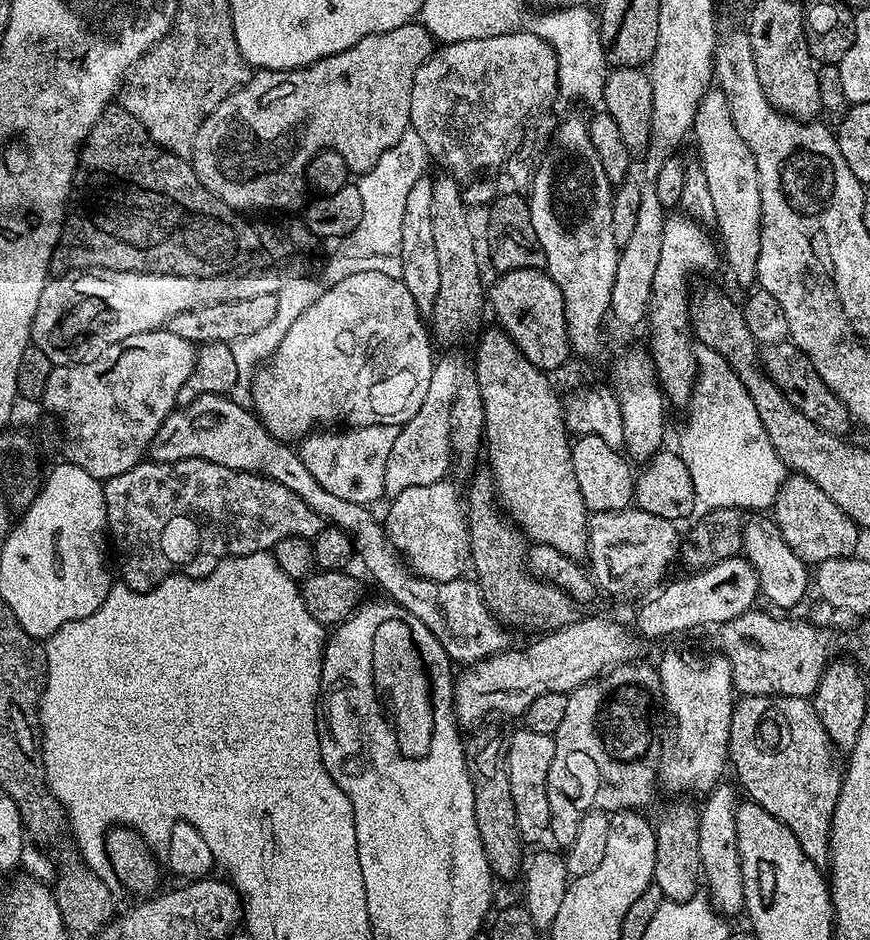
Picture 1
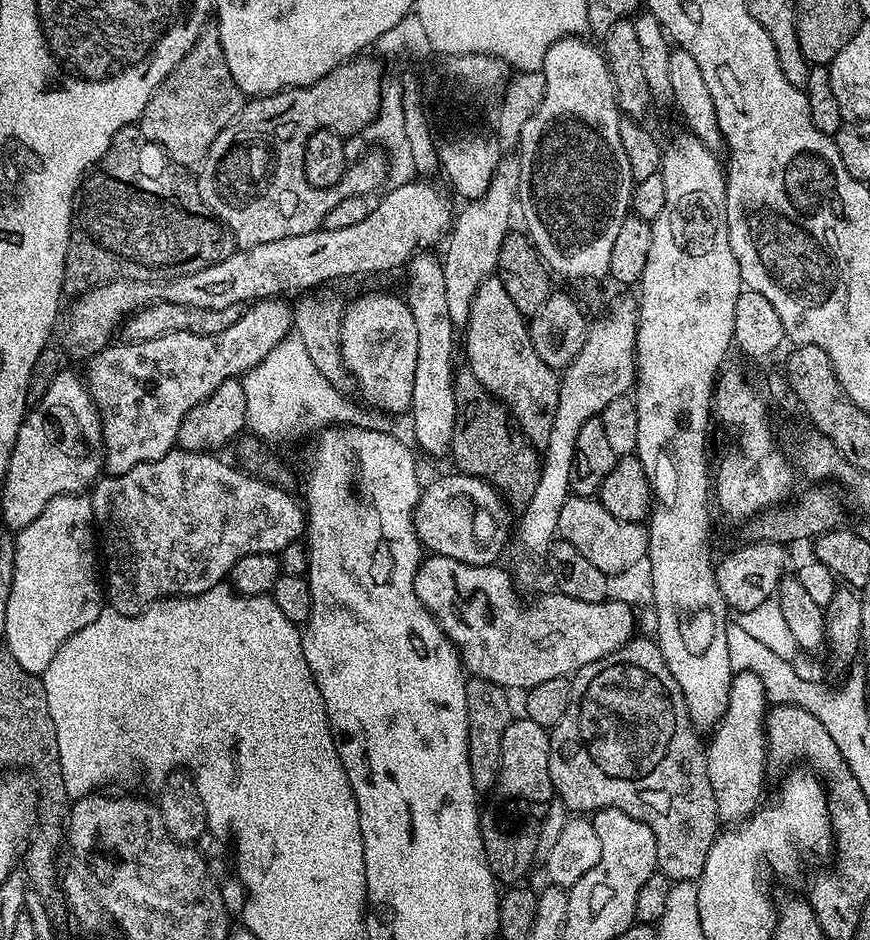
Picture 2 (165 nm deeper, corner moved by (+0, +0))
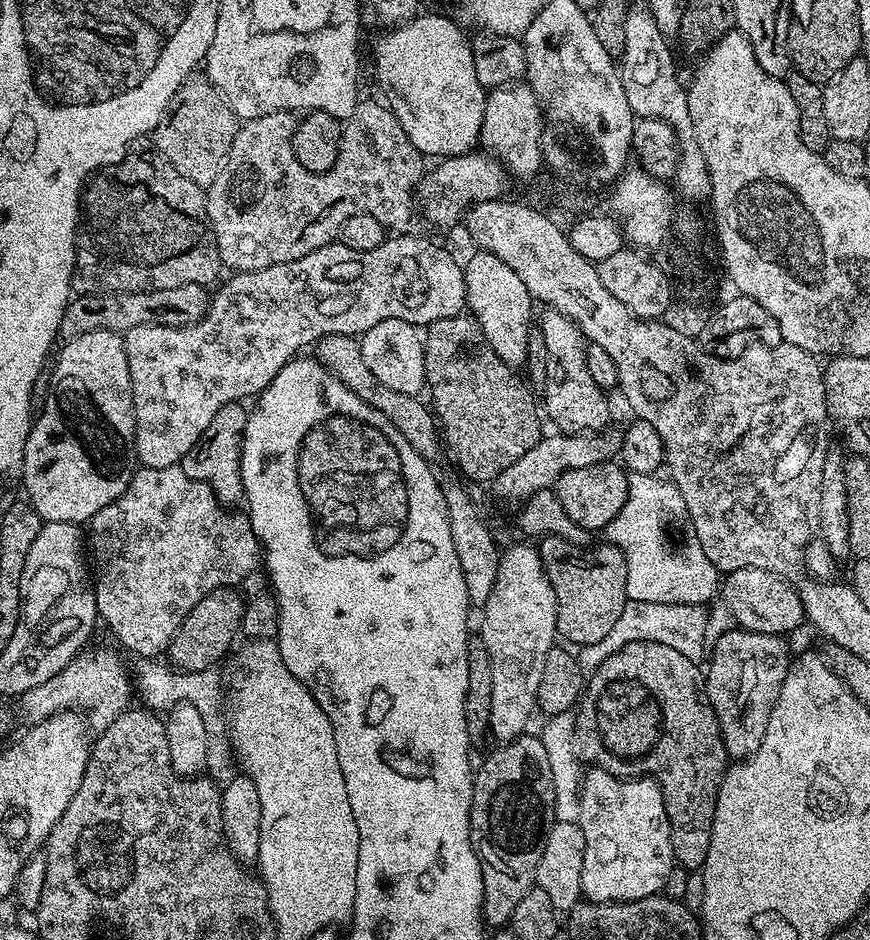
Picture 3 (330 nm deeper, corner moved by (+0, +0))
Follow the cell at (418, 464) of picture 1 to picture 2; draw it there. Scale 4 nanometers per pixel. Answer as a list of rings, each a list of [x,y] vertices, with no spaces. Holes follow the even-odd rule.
[[[508,154],[498,162],[486,194],[482,194],[477,200],[467,201],[447,233],[446,243],[443,245],[444,252],[442,251],[446,302],[450,306],[450,322],[457,329],[467,328],[470,306],[474,302],[474,294],[478,294],[478,286],[482,286],[484,279],[497,271],[500,243],[510,231],[508,223],[512,220],[512,212],[514,216],[519,194],[520,161],[515,155]]]

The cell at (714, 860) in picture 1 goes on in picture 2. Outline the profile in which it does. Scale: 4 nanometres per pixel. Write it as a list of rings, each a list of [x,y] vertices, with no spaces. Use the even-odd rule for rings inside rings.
[[[737,671],[732,677],[730,698],[715,728],[711,729],[712,741],[706,744],[706,774],[710,774],[710,787],[714,789],[716,815],[725,825],[735,826],[747,820],[761,807],[760,795],[764,792],[764,764],[769,763],[768,739],[764,736],[764,718],[770,705],[764,696],[762,682],[753,671]]]

